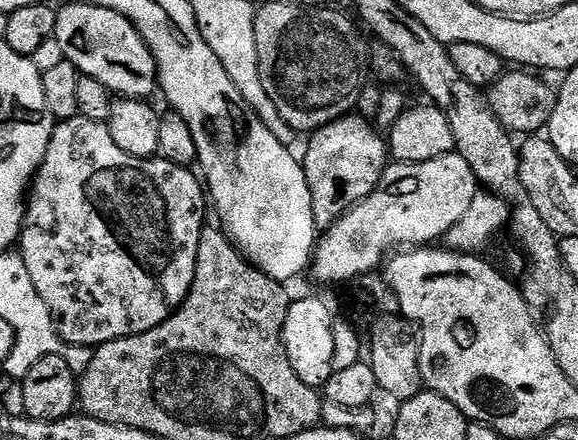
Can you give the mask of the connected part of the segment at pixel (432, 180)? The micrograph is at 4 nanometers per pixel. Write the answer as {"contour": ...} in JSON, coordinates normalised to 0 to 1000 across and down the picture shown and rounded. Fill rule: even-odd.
{"contour":[[[791,343],[770,348],[754,361],[734,370],[675,370],[670,373],[657,416],[630,455],[611,466],[592,486],[564,530],[548,541],[540,586],[540,620],[557,639],[606,639],[625,620],[640,620],[659,605],[671,580],[697,561],[737,561],[756,543],[770,541],[772,527],[810,480],[817,452],[830,436],[830,423],[817,380]]]}

